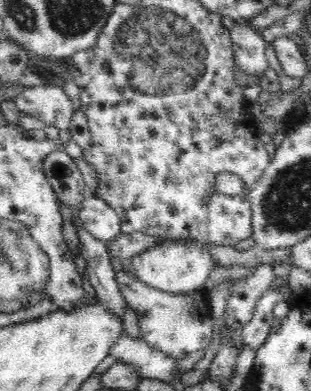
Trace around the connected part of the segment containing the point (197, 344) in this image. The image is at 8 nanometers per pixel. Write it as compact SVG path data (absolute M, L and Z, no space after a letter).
M126 267L115 273L118 287L124 301L138 312L140 334L152 348L161 350L165 356L182 360L188 354L207 350L212 338L213 324L211 306L206 301L206 294L194 290L188 293L171 294L155 290L126 271Z

